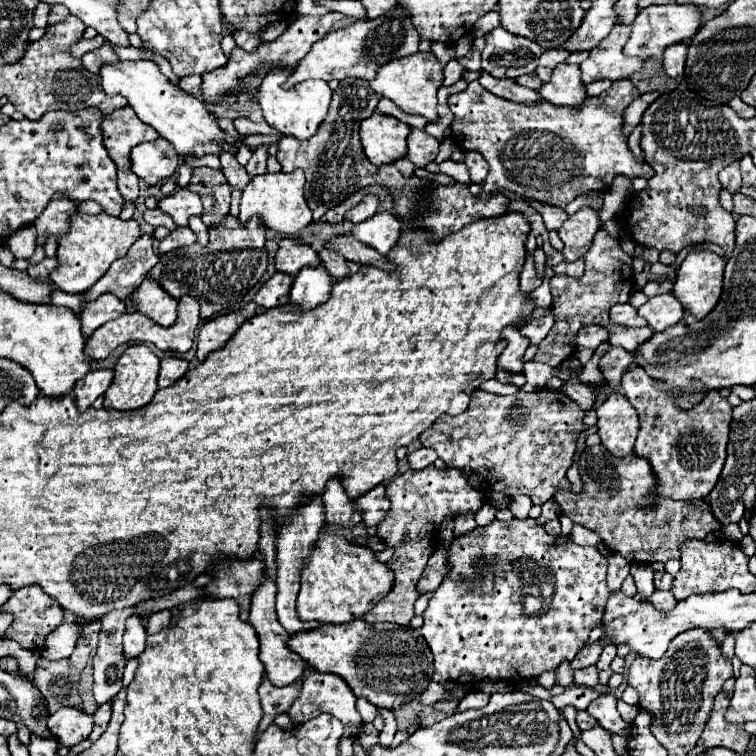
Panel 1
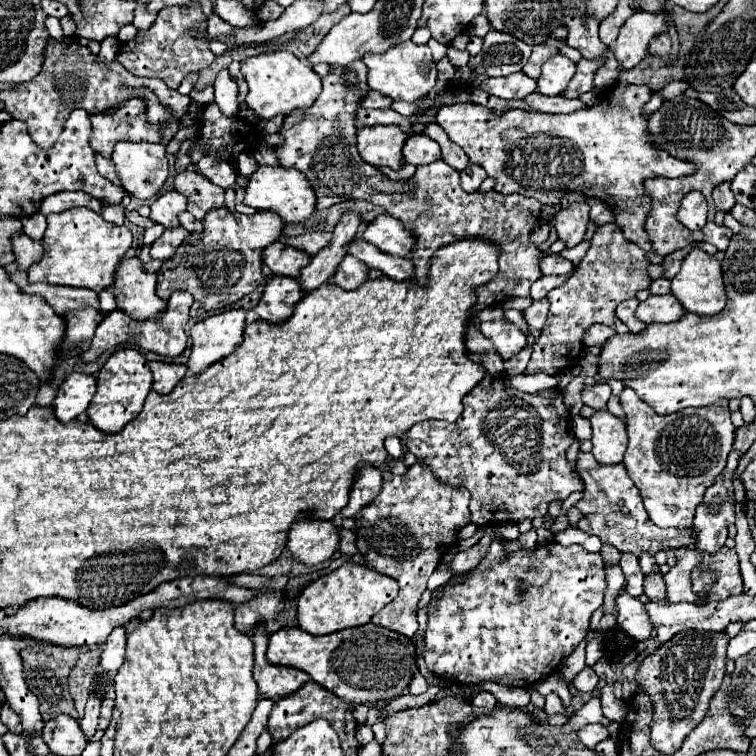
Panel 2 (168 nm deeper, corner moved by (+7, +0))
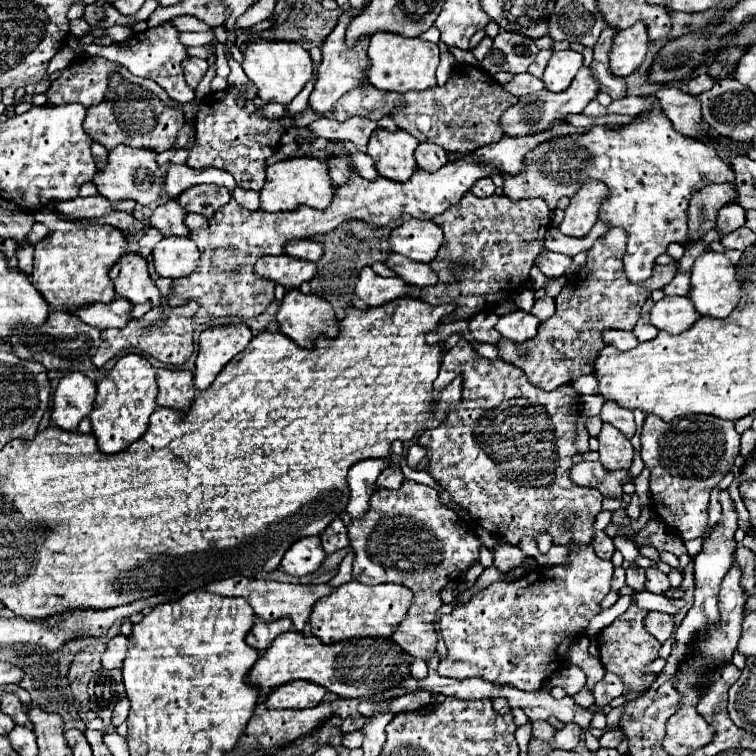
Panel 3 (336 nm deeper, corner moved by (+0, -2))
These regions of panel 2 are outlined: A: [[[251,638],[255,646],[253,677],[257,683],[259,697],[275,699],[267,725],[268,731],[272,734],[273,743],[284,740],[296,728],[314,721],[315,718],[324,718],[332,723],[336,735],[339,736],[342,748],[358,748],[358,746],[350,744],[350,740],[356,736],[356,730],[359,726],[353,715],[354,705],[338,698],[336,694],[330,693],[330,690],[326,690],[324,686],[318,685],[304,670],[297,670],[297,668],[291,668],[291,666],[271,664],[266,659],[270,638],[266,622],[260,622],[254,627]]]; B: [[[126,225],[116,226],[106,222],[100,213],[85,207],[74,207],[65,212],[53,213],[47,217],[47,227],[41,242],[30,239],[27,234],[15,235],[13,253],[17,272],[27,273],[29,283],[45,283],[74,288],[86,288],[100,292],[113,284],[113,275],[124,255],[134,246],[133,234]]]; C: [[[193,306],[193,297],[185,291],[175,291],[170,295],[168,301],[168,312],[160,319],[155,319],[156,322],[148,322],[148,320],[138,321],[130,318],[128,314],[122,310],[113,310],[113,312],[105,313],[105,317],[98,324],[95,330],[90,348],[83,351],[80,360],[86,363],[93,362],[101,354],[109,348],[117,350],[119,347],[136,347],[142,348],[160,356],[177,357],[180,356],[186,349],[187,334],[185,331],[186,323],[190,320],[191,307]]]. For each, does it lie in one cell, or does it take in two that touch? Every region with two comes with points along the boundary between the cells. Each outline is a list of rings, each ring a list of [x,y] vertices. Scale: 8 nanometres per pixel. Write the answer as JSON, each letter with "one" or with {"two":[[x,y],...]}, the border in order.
{"A":{"two":[[310,678],[292,693],[275,699]]},"B":{"two":[[41,242],[43,250],[41,258],[27,272]]},"C":"one"}

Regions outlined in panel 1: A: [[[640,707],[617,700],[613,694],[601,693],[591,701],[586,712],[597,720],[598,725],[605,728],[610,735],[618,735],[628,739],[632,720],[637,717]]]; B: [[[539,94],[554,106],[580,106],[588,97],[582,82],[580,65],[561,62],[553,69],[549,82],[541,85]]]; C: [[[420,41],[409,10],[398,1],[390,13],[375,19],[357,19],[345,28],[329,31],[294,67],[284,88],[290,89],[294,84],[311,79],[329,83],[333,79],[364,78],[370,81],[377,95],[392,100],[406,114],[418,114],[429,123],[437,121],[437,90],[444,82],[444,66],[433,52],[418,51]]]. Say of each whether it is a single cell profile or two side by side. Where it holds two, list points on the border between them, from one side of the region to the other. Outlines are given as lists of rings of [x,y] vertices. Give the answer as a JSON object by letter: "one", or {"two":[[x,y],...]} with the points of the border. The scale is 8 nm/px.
{"A":{"two":[[618,700],[616,702],[616,710],[620,717],[630,725]]},"B":"one","C":{"two":[[417,51],[409,55],[394,57],[382,63],[370,80]]}}

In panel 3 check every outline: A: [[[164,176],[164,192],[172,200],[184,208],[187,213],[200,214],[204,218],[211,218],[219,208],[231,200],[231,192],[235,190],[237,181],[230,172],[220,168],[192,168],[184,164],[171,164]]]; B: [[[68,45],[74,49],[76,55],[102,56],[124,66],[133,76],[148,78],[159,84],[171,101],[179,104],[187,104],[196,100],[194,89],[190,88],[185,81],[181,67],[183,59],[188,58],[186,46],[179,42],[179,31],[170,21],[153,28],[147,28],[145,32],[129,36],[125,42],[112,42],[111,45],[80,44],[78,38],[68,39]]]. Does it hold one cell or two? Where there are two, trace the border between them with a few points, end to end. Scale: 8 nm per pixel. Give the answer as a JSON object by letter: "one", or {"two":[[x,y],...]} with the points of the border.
{"A":{"two":[[230,192],[223,185],[206,182],[188,187],[176,199]]},"B":"one"}

